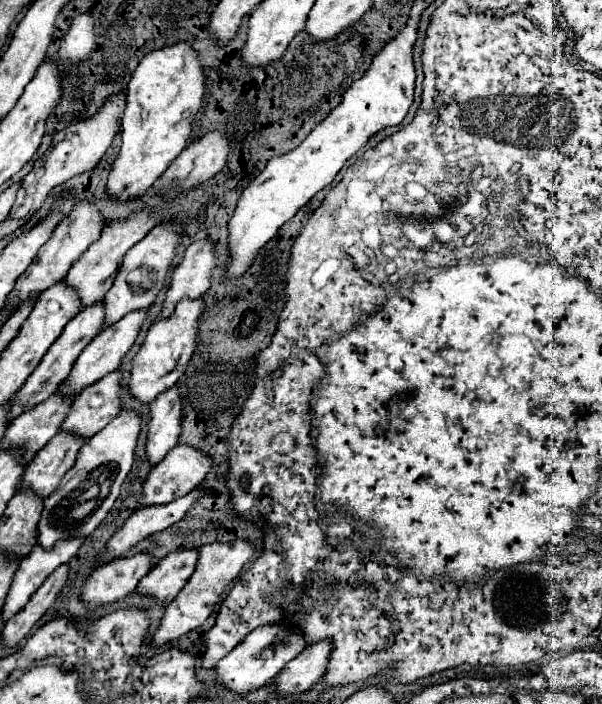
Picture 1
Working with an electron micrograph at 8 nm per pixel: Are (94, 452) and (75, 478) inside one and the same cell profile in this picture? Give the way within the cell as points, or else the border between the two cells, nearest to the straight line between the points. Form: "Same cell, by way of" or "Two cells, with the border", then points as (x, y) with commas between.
Same cell, by way of (81, 465)

